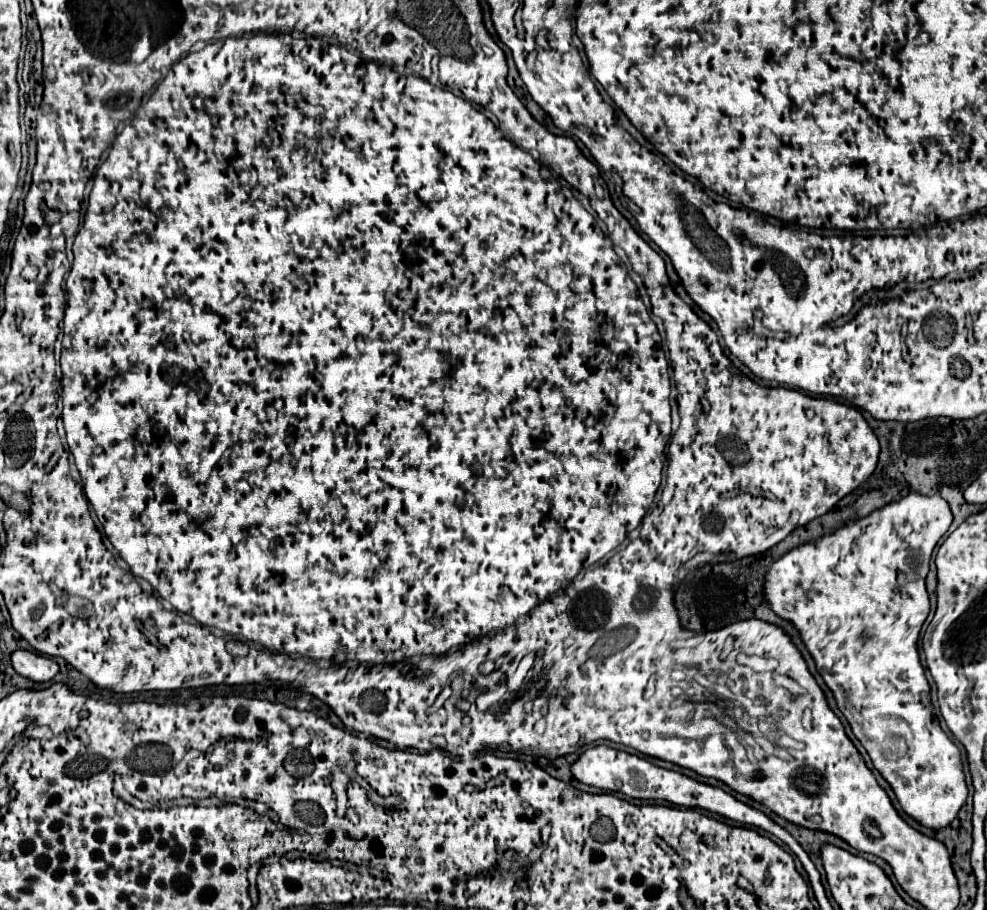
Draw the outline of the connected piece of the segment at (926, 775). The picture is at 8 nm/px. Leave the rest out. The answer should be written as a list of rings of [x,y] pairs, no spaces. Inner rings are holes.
[[[909,494],[831,536],[793,548],[771,566],[765,580],[765,600],[773,606],[777,616],[791,620],[801,632],[807,650],[815,658],[819,674],[853,726],[853,734],[893,788],[901,808],[933,830],[949,826],[967,800],[959,748],[951,744],[935,718],[930,685],[917,652],[919,630],[929,614],[925,576],[929,572],[931,552],[949,530],[951,522],[951,508],[941,496]],[[893,734],[903,736],[907,742],[905,756],[895,762],[887,760],[881,752],[883,740]]]

